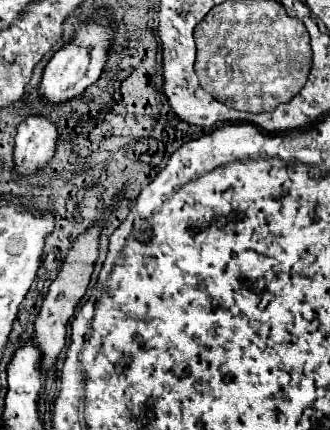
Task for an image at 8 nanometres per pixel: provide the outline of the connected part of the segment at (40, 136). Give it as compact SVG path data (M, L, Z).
M28 115L16 135L16 175L30 175L52 159L58 141L58 125L44 115Z

